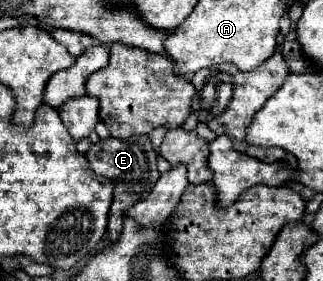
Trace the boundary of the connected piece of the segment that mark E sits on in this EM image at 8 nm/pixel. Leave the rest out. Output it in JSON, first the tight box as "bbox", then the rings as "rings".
{"bbox":[87,135,159,217],"rings":[[[131,135],[129,139],[115,139],[115,137],[101,139],[89,147],[87,159],[97,175],[103,175],[115,183],[123,183],[123,185],[115,185],[115,193],[113,193],[111,215],[115,217],[121,217],[129,207],[145,199],[145,195],[149,195],[149,191],[153,189],[153,183],[157,183],[159,179],[157,153],[151,147],[149,135]]]}

